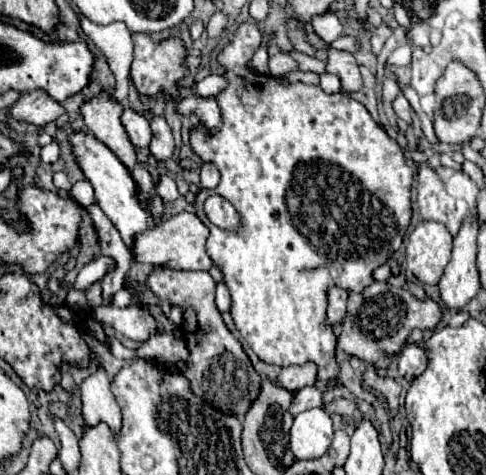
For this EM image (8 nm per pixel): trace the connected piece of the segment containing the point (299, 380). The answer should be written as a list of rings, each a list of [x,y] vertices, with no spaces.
[[[303,364],[303,366],[283,368],[275,382],[277,382],[277,386],[281,386],[289,392],[297,392],[303,386],[313,386],[315,378],[317,378],[317,368],[313,364]]]

